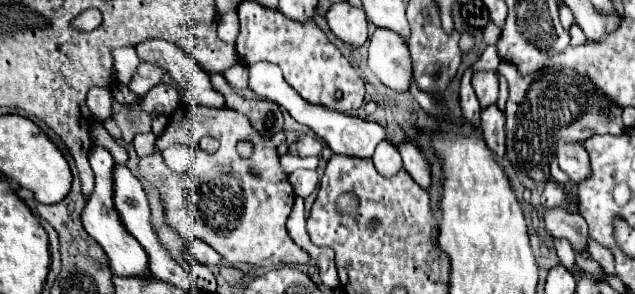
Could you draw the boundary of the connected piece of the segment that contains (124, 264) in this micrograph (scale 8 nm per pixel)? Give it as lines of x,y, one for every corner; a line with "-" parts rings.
96,146
92,152
90,152
90,166
94,170
94,176
96,176
96,186
94,186
94,192
82,212
82,224
86,228
86,232
102,246
102,250
106,252
108,256
108,262
110,262
110,268
114,274
118,276
144,276
146,272
146,266
148,266
148,256
144,252
144,248
136,242
136,238
132,238
132,234
128,234
120,220
118,220
118,212
114,208
114,202
112,202
112,184
114,184
114,160
110,156
108,150

